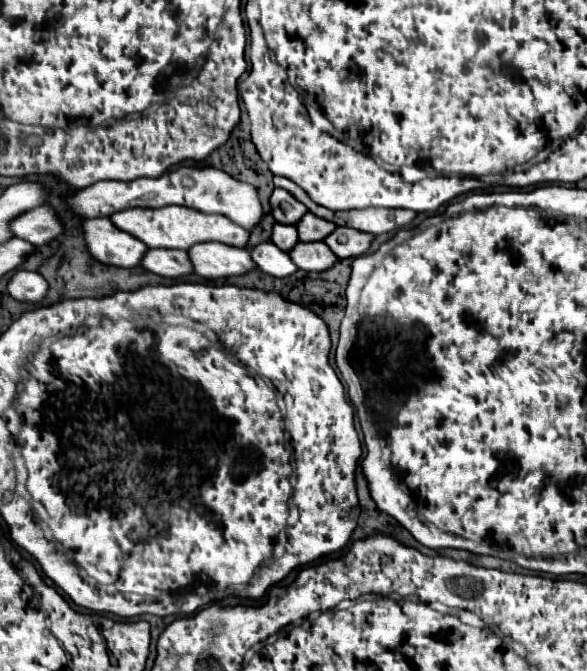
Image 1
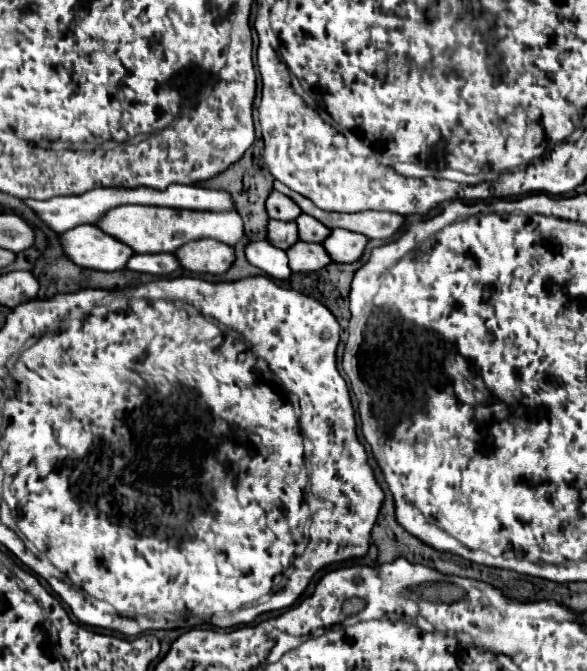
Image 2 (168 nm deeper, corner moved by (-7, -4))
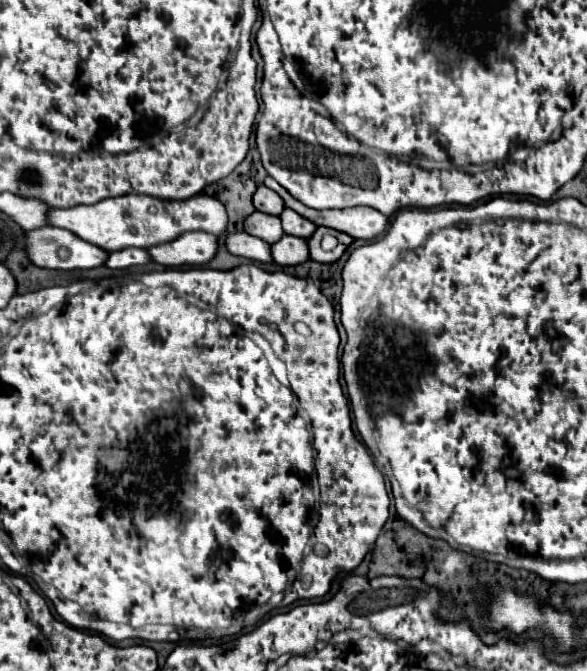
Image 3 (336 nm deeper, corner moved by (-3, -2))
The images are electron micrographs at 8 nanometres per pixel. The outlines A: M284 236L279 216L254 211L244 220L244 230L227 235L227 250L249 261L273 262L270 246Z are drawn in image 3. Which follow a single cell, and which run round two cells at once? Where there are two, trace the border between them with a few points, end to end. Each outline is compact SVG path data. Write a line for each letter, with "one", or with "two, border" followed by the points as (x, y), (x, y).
A: two, border (243, 232), (250, 233), (270, 244)

